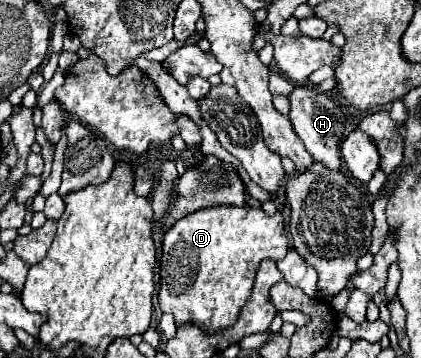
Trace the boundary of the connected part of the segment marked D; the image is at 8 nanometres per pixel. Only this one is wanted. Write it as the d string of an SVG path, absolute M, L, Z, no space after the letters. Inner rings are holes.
M221 205L189 213L187 217L179 219L163 237L159 307L163 313L171 313L177 325L195 323L205 331L209 331L211 327L225 329L237 321L239 309L247 303L259 263L263 259L279 261L285 255L287 255L287 237L285 237L283 217L279 213L267 215L263 209L247 205L243 207Z

